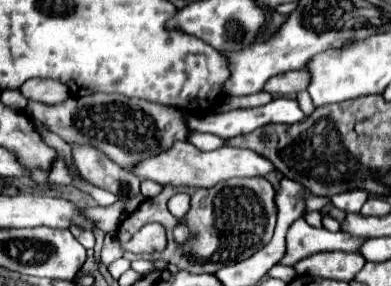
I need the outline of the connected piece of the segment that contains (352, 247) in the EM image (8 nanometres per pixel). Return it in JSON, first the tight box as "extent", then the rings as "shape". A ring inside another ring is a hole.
{"extent":[280,217,364,265],"shape":[[[300,217],[290,225],[290,229],[286,233],[288,251],[280,263],[294,265],[300,259],[320,253],[320,251],[358,251],[362,243],[364,243],[364,239],[360,239],[360,237],[310,227],[304,221],[304,217]]]}

